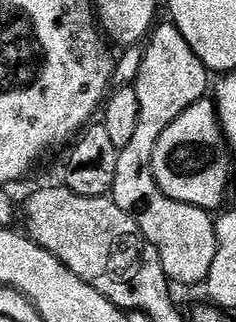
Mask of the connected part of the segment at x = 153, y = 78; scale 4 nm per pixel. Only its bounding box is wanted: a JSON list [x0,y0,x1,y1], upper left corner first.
[110,20,218,286]

